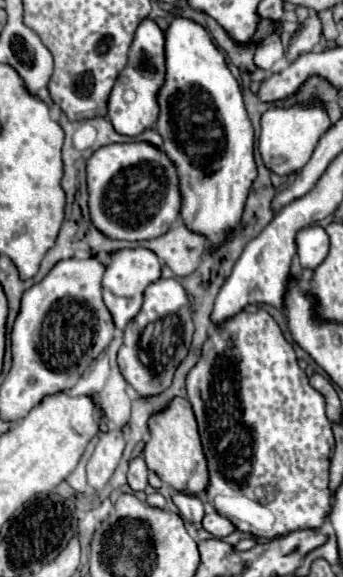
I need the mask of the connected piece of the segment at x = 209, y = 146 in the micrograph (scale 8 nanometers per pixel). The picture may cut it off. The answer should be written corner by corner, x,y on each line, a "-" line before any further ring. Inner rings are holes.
178,16
172,18
168,28
164,30
164,38
166,38
166,46
164,46
166,78
158,92
160,116
156,128
164,138
164,152
170,156
170,160
174,160
180,174
180,192
182,192
180,216
190,230
204,234
216,248
224,242
226,232
238,226
248,190
256,178
256,164
252,154
254,130
244,108
238,80
228,70
224,54
212,44
210,34
194,20

